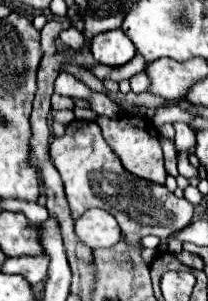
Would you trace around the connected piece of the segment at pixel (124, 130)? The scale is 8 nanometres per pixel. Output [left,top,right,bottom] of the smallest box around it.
[96,115,166,183]

